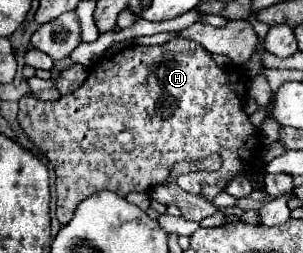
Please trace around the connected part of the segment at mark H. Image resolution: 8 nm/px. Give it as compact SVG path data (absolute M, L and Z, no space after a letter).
M176 37L164 45L144 47L130 45L110 59L100 59L88 67L86 81L58 101L40 101L30 93L18 101L18 123L26 137L50 159L56 171L56 217L66 225L78 203L88 195L108 189L120 197L130 191L148 191L168 179L176 161L196 161L218 153L222 167L218 171L194 171L176 179L176 185L188 193L202 193L202 185L214 185L224 179L226 183L236 177L256 151L262 147L256 139L258 131L242 111L242 97L246 93L248 75L240 67L222 69L214 63L212 55L202 45Z

